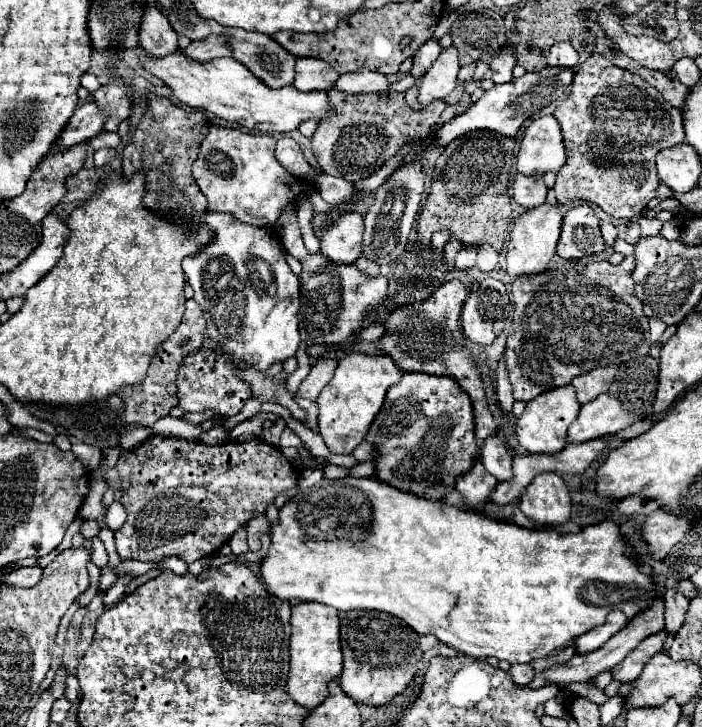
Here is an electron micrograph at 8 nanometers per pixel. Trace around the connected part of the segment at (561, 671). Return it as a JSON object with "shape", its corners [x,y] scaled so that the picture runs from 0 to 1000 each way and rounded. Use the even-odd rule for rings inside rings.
{"shape":[[[934,823],[920,839],[915,839],[915,845],[909,845],[909,850],[900,850],[880,872],[875,872],[875,878],[869,878],[869,883],[863,883],[863,889],[840,897],[840,900],[821,900],[812,911],[781,919],[772,924],[772,930],[783,938],[783,941],[809,941],[809,938],[838,938],[840,933],[846,933],[849,927],[855,927],[863,919],[875,919],[877,913],[883,913],[889,908],[889,902],[903,894],[917,878],[934,872],[946,867],[946,825]]]}

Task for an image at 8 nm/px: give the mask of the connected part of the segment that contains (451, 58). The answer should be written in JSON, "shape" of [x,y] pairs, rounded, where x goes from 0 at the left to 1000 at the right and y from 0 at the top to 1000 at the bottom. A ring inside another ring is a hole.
{"shape":[[[647,63],[630,69],[624,83],[615,88],[615,94],[598,110],[595,140],[607,146],[615,138],[635,135],[652,118],[652,110],[650,110],[652,96],[655,96],[652,69],[647,69]]]}

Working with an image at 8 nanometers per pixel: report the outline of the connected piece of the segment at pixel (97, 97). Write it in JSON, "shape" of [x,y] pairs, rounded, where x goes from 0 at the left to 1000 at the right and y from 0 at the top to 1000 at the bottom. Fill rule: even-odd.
{"shape":[[[165,107],[165,113],[160,113],[154,118],[142,118],[142,124],[137,124],[131,129],[131,138],[151,157],[145,182],[165,182],[171,168],[185,160],[185,135],[182,135],[185,124],[188,121],[177,118],[177,113],[171,107]]]}

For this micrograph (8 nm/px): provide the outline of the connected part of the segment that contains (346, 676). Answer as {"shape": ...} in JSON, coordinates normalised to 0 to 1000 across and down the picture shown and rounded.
{"shape":[[[501,839],[487,847],[484,875],[487,875],[487,897],[490,897],[490,919],[484,927],[484,944],[507,966],[527,968],[527,971],[544,971],[544,968],[556,966],[564,955],[570,955],[587,938],[587,933],[593,927],[595,905],[601,905],[601,894],[595,889],[598,875],[570,850],[550,845],[550,842]]]}

